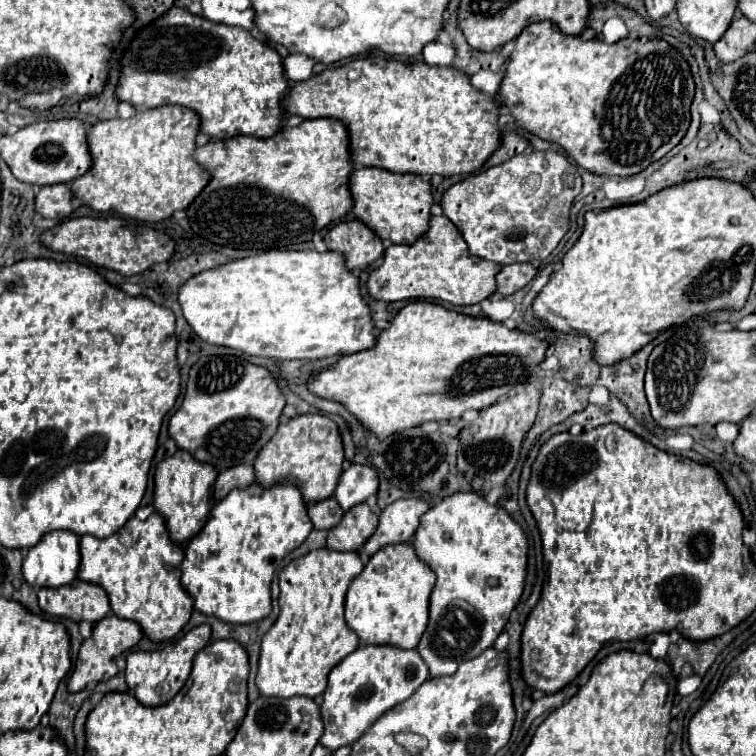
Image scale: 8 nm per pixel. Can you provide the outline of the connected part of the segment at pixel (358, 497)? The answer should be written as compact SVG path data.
M350 465L348 469L342 471L334 499L338 505L348 511L358 503L364 503L370 495L376 495L378 491L378 475L372 467L366 465Z

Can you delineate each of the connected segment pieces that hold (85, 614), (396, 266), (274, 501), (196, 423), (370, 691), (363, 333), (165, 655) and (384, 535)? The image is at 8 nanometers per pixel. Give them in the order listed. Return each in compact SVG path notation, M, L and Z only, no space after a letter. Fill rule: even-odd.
M78 579L64 587L40 589L38 605L48 615L72 619L76 623L78 621L96 623L104 619L110 611L106 591L94 583L84 583Z
M432 217L430 229L412 245L390 245L384 251L382 265L376 267L368 281L368 293L380 301L434 299L452 305L474 305L484 301L496 289L496 273L500 265L472 257L460 237L460 231L444 217Z
M252 483L246 489L228 493L212 507L204 529L190 539L184 551L182 587L194 599L194 609L234 625L256 623L268 617L274 571L286 553L302 545L310 531L312 521L294 485L264 489Z
M202 355L188 373L182 405L168 421L168 435L196 461L210 463L218 471L230 469L232 465L250 465L256 459L256 453L270 441L272 433L276 433L282 407L284 397L264 367L256 367L236 355Z
M388 645L358 647L330 671L328 687L320 703L320 717L324 723L320 743L330 751L352 745L380 715L408 699L426 679L428 667L416 649L404 651Z
M270 249L254 257L224 263L182 283L178 289L178 303L184 319L204 343L238 349L246 355L272 359L322 359L370 349L376 341L370 309L360 297L358 277L344 267L342 255L334 251Z
M198 625L190 629L182 639L166 645L158 651L136 651L126 657L126 685L142 705L164 705L168 703L186 683L194 655L210 641L210 625Z
M398 499L380 513L380 523L374 535L362 545L358 553L374 555L386 545L408 543L418 529L418 519L428 511L428 503L422 499Z

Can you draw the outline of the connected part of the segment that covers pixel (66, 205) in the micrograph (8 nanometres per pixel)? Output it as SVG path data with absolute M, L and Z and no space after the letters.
M46 185L38 191L34 199L36 213L46 219L64 221L72 213L72 193L66 185Z

